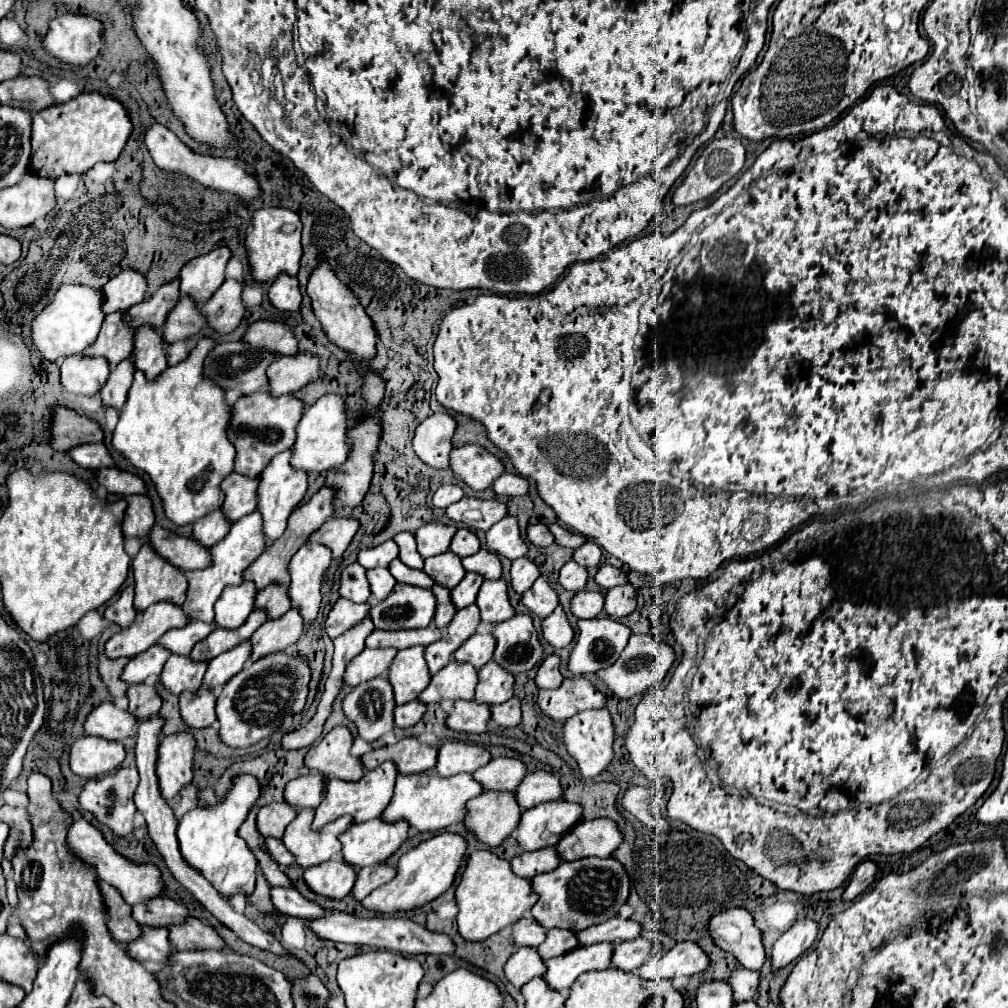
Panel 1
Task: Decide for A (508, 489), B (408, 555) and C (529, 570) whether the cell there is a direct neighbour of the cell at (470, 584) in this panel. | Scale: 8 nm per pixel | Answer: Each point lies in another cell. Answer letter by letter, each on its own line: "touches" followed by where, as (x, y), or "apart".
A: apart
B: apart
C: apart

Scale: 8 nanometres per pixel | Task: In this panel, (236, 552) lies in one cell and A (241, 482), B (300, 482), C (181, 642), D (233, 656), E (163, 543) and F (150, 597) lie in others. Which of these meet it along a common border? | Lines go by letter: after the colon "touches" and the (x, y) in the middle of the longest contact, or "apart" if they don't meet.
A: touches (242, 517)
B: touches (261, 527)
C: touches (202, 621)
D: apart
E: touches (204, 567)
F: touches (186, 589)

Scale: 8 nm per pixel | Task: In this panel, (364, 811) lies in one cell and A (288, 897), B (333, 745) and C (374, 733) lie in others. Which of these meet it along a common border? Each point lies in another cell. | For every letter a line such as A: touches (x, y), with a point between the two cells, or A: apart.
A: apart
B: touches (345, 780)
C: apart

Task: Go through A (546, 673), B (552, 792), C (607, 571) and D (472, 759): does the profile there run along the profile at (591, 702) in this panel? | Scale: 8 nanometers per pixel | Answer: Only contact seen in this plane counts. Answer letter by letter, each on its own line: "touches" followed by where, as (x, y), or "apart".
A: touches (553, 688)
B: apart
C: apart
D: apart

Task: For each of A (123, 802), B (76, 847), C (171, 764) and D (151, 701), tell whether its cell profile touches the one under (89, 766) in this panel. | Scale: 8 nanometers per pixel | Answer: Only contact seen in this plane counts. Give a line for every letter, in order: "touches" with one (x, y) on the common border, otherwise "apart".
A: touches (106, 773)
B: apart
C: apart
D: apart

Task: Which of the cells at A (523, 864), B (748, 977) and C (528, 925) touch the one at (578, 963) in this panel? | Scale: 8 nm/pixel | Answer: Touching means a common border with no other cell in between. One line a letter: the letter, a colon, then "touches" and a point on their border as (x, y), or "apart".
A: apart
B: apart
C: apart

